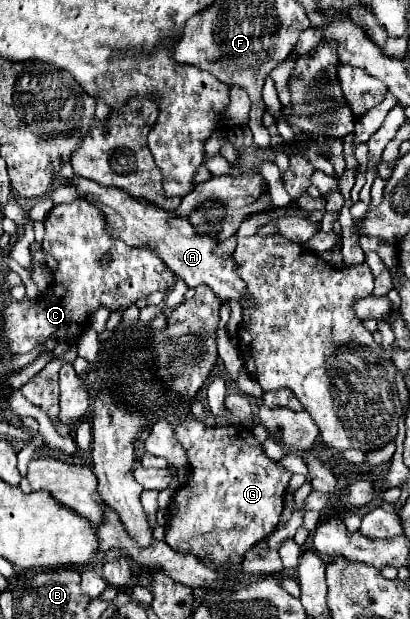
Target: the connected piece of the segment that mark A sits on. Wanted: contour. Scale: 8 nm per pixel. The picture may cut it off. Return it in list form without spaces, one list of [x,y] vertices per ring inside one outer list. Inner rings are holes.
[[[75,176],[71,184],[83,192],[87,200],[101,200],[93,202],[107,218],[111,232],[121,238],[129,246],[145,246],[157,252],[157,256],[165,262],[165,266],[181,276],[187,286],[199,286],[207,284],[221,300],[233,300],[245,308],[245,282],[237,276],[237,262],[231,258],[219,258],[213,250],[219,246],[215,238],[209,234],[197,234],[193,224],[183,218],[171,216],[171,212],[165,212],[145,200],[135,200],[121,188],[105,188],[99,186],[93,180],[85,180],[81,176]]]

